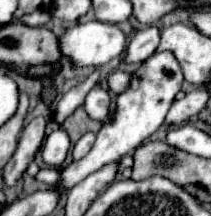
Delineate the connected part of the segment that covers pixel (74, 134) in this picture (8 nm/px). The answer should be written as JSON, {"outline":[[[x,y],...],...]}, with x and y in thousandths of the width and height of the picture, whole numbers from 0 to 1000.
{"outline":[[[374,491],[308,565],[299,565],[299,593],[318,602],[327,639],[336,639],[336,667],[355,667],[393,620],[412,611],[460,611],[479,593],[479,574],[460,556],[431,556],[403,509]]]}

